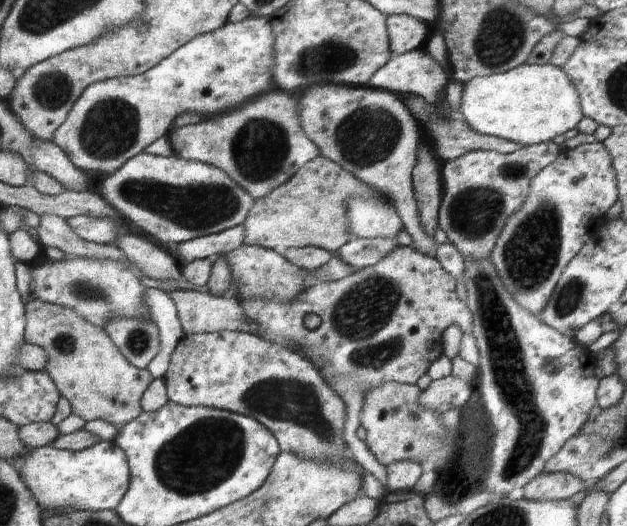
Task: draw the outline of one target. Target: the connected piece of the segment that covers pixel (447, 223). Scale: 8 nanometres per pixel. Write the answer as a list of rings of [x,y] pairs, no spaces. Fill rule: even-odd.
[[[552,140],[520,146],[509,154],[472,150],[441,167],[442,199],[438,225],[463,257],[464,263],[491,256],[494,244],[506,220],[521,210],[529,194],[529,185],[546,166],[556,161],[562,149]]]

